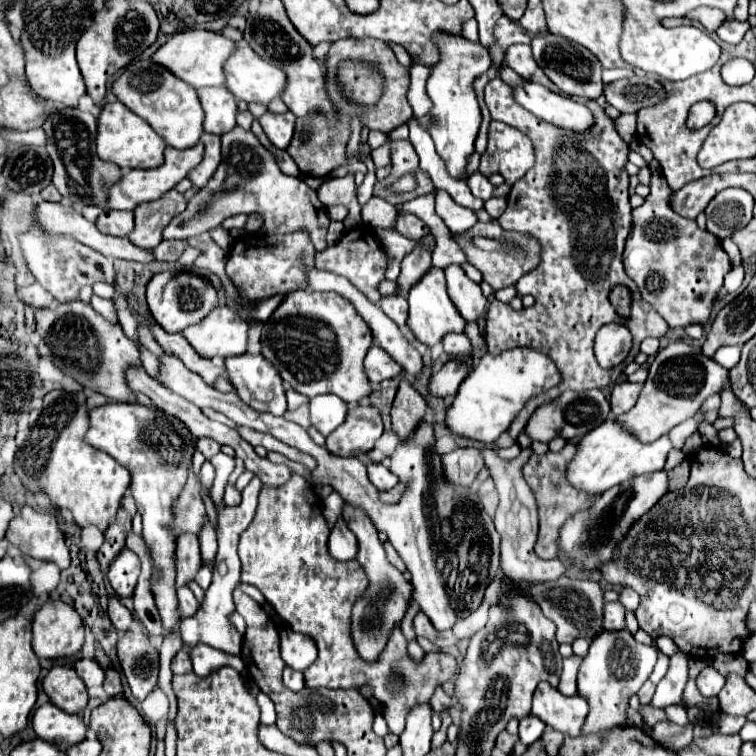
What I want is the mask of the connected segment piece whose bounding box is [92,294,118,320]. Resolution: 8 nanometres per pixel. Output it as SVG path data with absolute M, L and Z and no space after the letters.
M92 296L92 308L98 312L98 314L102 314L104 318L108 318L108 320L118 320L116 318L116 314L114 314L114 304L112 304L112 300L104 300L104 298L100 298L100 296Z

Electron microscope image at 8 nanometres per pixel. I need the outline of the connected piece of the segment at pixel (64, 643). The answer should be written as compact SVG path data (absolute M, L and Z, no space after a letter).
M46 602L32 622L32 648L40 658L70 658L84 644L84 622L78 612L62 602Z

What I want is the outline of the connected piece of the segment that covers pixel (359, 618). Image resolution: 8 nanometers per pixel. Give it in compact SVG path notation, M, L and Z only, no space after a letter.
M344 504L342 518L346 520L348 528L358 538L360 550L358 550L356 560L362 564L362 568L366 570L366 576L370 580L366 592L358 598L358 602L352 610L352 638L364 660L376 660L380 650L386 644L386 636L390 634L390 628L404 618L406 606L410 604L410 598L412 598L412 588L410 588L408 580L396 568L388 566L384 546L378 540L378 532L376 532L372 520L366 516L366 512L360 508L354 508L350 504Z

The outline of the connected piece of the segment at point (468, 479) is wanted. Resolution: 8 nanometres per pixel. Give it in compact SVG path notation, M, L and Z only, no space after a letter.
M458 448L442 456L446 482L452 486L472 486L478 472L484 468L480 448Z

